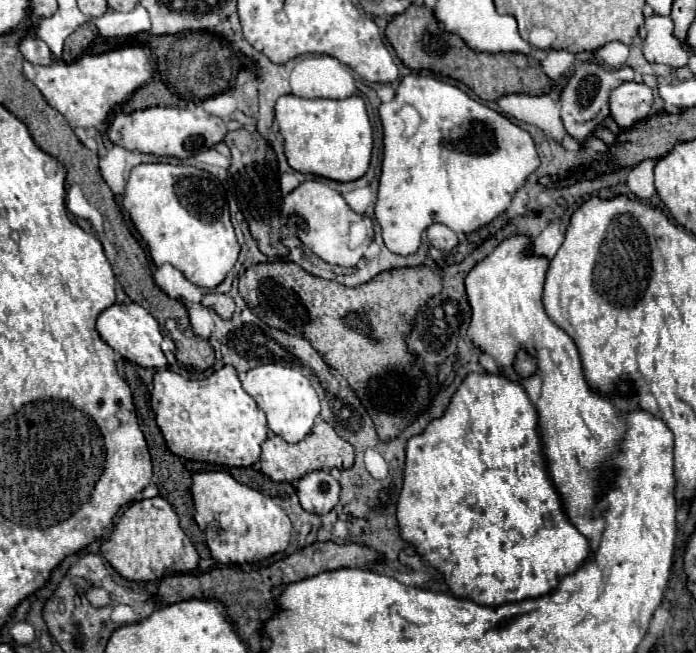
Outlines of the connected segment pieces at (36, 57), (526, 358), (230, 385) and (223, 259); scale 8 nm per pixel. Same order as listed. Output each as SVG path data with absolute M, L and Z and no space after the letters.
M37 35L35 37L25 37L19 43L19 51L23 53L23 57L35 65L47 65L53 61L51 51L47 47L47 43L43 43Z
M517 351L513 369L515 373L519 373L519 379L527 379L537 373L537 359L531 357L527 351Z
M225 365L201 380L183 379L169 369L161 369L155 373L153 385L155 387L151 393L151 409L155 411L155 421L167 441L167 447L175 455L227 467L249 467L259 461L261 445L267 439L267 419L255 399L241 389L241 381L233 366Z
M141 163L131 169L123 193L123 207L147 243L157 267L171 263L191 283L215 289L237 263L239 243L229 221L223 185L203 169L169 163Z

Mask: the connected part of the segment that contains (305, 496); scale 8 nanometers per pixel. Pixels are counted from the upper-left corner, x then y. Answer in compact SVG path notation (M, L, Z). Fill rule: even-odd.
M311 471L297 483L297 495L301 507L309 513L325 515L339 503L339 483L329 471Z

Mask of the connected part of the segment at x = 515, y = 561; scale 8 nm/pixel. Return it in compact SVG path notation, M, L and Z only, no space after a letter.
M469 373L455 395L451 397L451 403L447 405L445 413L439 419L433 419L421 435L415 435L407 443L407 461L405 461L405 479L403 479L403 489L399 495L397 503L397 521L399 521L399 531L401 537L417 547L417 553L431 563L439 573L445 575L445 583L453 591L453 595L471 599L479 605L503 605L503 603L515 603L515 601L525 601L525 599L535 599L551 593L559 581L565 575L575 573L585 559L589 557L589 539L577 531L577 527L569 521L563 499L557 493L551 475L547 471L547 459L543 453L543 441L539 435L539 415L521 385L521 381L513 381L503 373Z

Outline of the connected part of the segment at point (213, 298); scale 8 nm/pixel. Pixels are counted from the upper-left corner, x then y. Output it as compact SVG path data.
M205 293L203 299L201 299L201 303L203 303L205 307L211 307L211 309L213 309L219 317L223 317L223 319L229 319L229 317L233 315L233 311L235 311L235 303L233 303L233 299L231 299L229 295Z

